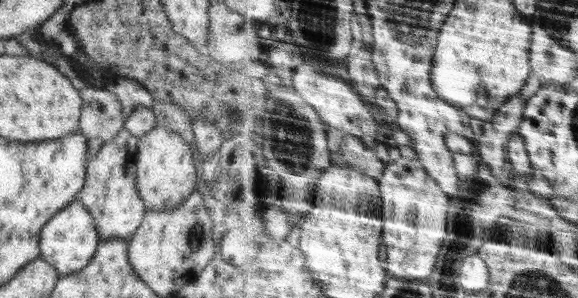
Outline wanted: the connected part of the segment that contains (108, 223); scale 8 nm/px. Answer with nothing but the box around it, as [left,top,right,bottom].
[75,128,147,243]

